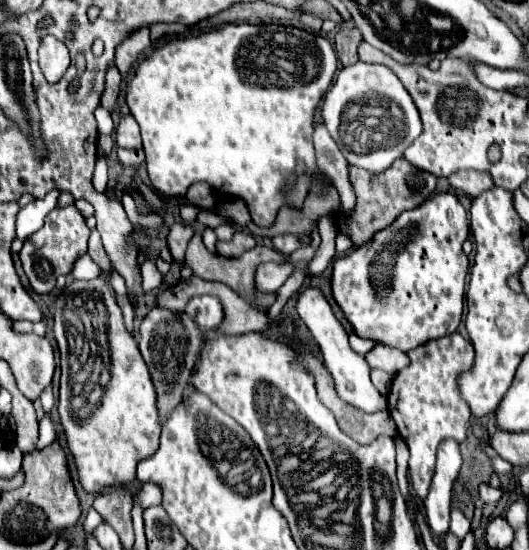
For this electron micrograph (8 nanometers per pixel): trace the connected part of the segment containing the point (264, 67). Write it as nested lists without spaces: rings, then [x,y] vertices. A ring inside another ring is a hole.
[[[238,22],[238,24],[224,24],[224,26],[216,26],[210,30],[196,30],[194,34],[186,36],[186,38],[172,38],[170,42],[158,46],[146,60],[142,60],[136,66],[136,72],[132,76],[132,80],[126,86],[126,104],[130,108],[130,114],[134,116],[134,120],[140,126],[140,136],[142,136],[142,148],[146,154],[146,166],[148,166],[148,176],[150,182],[154,186],[154,190],[164,196],[164,198],[184,198],[188,188],[194,182],[206,182],[214,188],[214,192],[218,194],[218,198],[234,198],[234,200],[242,200],[252,216],[252,222],[256,222],[262,228],[268,228],[276,214],[278,208],[284,202],[290,204],[300,204],[306,188],[308,188],[308,178],[306,174],[298,176],[298,188],[294,192],[290,192],[290,196],[282,196],[282,186],[286,184],[288,176],[294,174],[296,162],[302,160],[308,168],[316,166],[316,158],[314,158],[314,146],[312,146],[312,116],[314,110],[318,106],[318,102],[322,100],[324,92],[328,90],[328,86],[332,84],[334,72],[338,68],[338,58],[334,52],[334,46],[330,44],[330,40],[318,36],[318,34],[310,34],[306,30],[294,28],[294,26],[276,26],[276,24],[262,24],[262,26],[254,26],[254,24],[246,24],[246,22]]]

